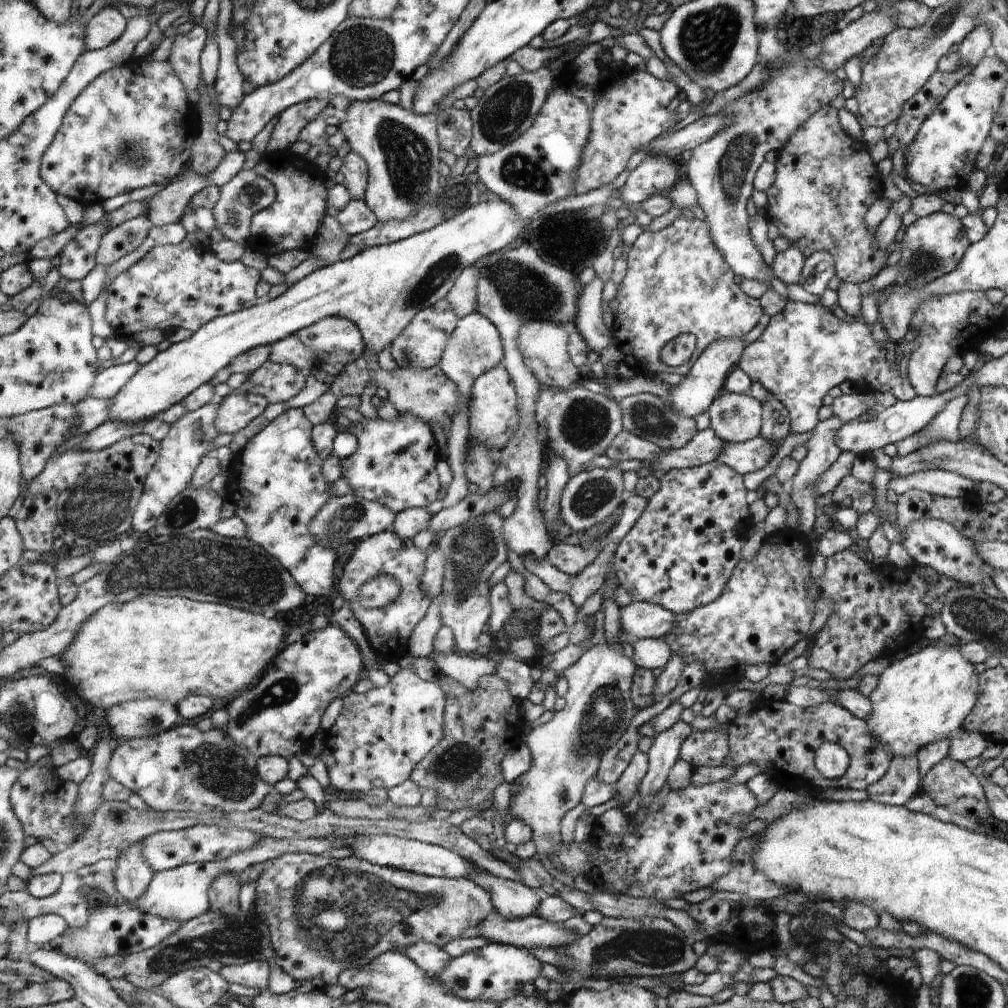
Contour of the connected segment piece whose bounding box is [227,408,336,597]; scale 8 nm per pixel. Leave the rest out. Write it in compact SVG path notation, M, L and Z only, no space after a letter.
M291 408L278 415L266 428L248 440L229 469L230 485L227 499L236 505L236 515L248 524L248 540L264 547L274 558L283 563L284 568L295 578L295 581L310 594L330 594L334 588L334 568L336 568L336 550L316 545L314 536L308 530L312 518L320 512L320 508L332 498L332 486L326 482L322 474L322 458L316 454L312 444L313 424L306 418L303 409Z

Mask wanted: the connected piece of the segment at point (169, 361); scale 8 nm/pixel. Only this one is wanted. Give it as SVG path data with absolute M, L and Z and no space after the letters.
M492 198L490 200L488 199L487 202L478 201L476 206L466 208L464 212L460 212L458 216L454 216L452 220L446 220L446 222L442 222L442 224L438 224L438 226L435 226L426 232L413 234L407 239L392 244L365 248L362 252L359 252L357 255L353 256L353 258L350 258L350 260L341 260L336 264L326 265L321 269L316 269L306 277L288 287L287 290L279 297L272 300L263 299L256 305L251 306L250 308L245 308L240 312L215 318L215 320L212 320L212 322L209 322L202 329L198 330L198 332L195 332L190 338L180 343L174 343L165 351L160 352L154 360L149 361L149 364L143 365L142 370L140 370L140 372L138 372L138 374L136 374L136 376L134 376L134 378L132 378L132 380L124 386L124 389L120 390L118 397L114 398L114 404L112 404L112 418L110 418L110 421L128 422L128 424L142 425L154 417L161 416L164 412L166 412L166 410L170 410L172 406L182 403L186 400L186 398L188 398L188 396L194 394L201 386L212 383L214 376L216 376L220 370L228 368L228 366L230 366L230 364L232 364L238 356L246 354L248 350L256 349L256 346L272 344L272 342L278 342L278 340L282 340L282 338L295 335L306 326L310 326L314 324L314 322L320 321L322 318L342 317L351 320L354 324L356 324L356 326L358 326L360 332L362 333L363 346L368 348L368 350L374 350L374 352L378 355L378 353L382 352L388 344L392 344L399 334L411 324L411 321L416 317L416 314L420 313L420 310L424 310L428 306L435 305L439 300L446 299L446 294L450 292L450 288L454 286L454 282L456 282L456 278L460 276L462 270L468 268L468 266L472 266L472 264L475 264L481 258L487 257L490 253L495 253L496 251L509 248L520 242L520 237L523 234L522 226L524 226L524 219L520 218L520 214L516 212L516 208L514 208L512 204L508 204L508 202L504 202L504 200L500 200L498 198Z

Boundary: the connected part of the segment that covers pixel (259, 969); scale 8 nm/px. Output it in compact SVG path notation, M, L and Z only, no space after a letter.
M250 961L236 966L223 965L219 972L232 984L235 982L248 988L259 989L260 992L269 988L270 970L266 961Z

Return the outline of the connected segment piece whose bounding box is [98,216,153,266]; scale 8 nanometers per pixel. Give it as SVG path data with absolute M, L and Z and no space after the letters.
M140 216L108 231L98 252L98 265L112 265L138 250L149 239L152 227L148 216Z

